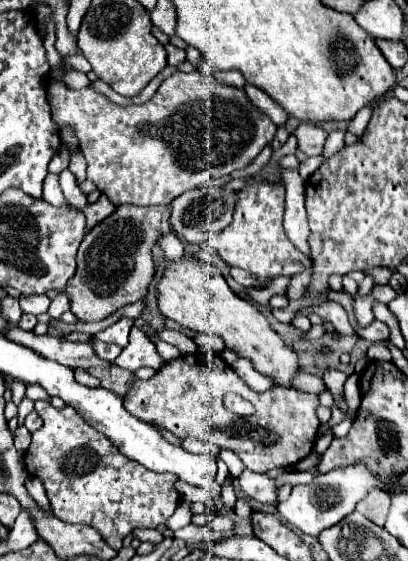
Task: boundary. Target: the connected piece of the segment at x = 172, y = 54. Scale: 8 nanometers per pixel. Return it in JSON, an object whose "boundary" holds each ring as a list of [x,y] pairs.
{"boundary":[[[167,45],[167,61],[169,65],[177,65],[185,61],[185,49],[179,49],[175,45]]]}

